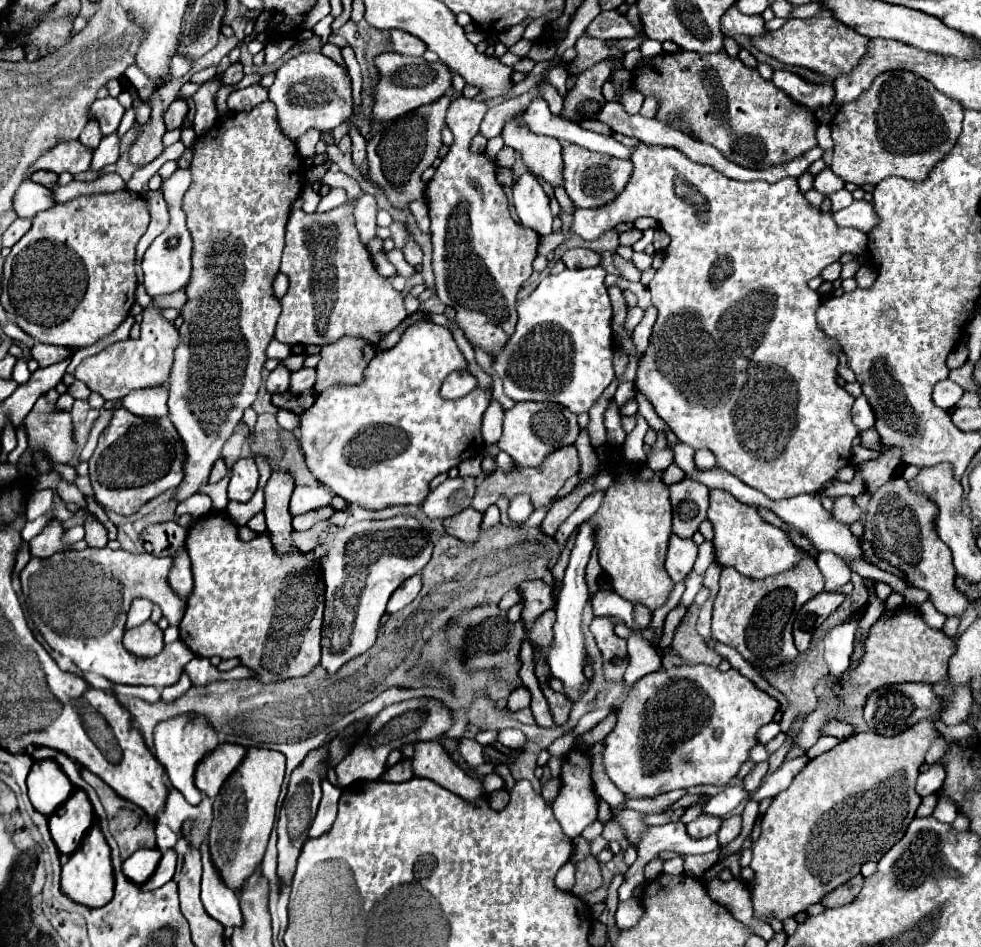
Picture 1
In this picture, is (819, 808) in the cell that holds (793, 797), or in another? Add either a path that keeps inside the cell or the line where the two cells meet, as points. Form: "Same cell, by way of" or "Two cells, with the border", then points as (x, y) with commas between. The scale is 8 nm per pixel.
Same cell, by way of (806, 804)

